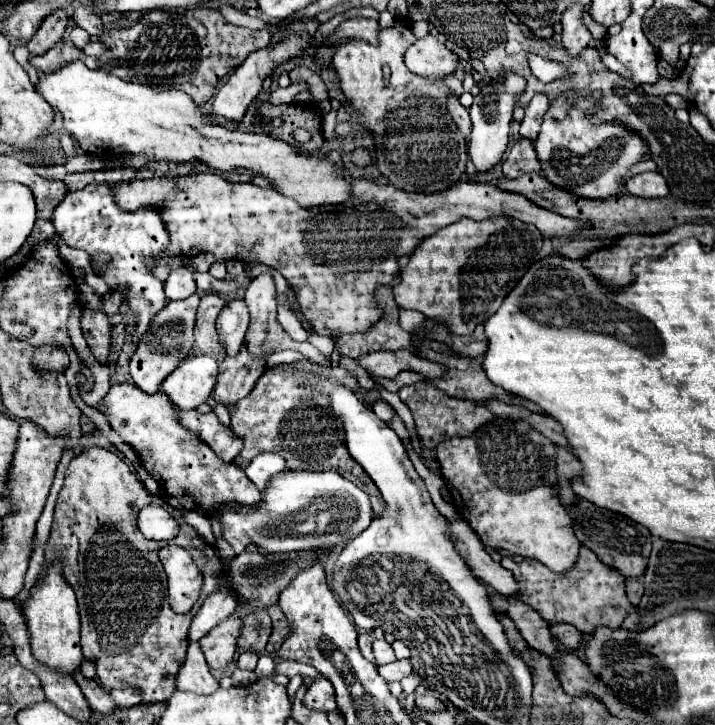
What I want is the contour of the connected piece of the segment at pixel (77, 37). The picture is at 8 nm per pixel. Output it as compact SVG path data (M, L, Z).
M74 27L74 29L70 31L70 41L72 41L76 47L84 49L84 47L90 43L90 35L88 35L88 31L84 31L84 29L80 29L80 27Z

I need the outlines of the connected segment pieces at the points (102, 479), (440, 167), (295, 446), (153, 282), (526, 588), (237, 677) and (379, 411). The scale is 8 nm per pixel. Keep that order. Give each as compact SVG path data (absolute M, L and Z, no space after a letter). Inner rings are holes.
M104 447L84 449L66 469L64 487L58 493L54 509L54 525L50 543L46 545L46 559L52 557L52 549L60 549L64 553L64 573L78 597L84 657L96 661L100 685L106 689L120 689L124 685L134 687L146 691L146 701L154 703L166 701L176 691L176 673L184 663L188 649L188 627L202 601L198 601L188 613L176 613L170 607L166 573L158 557L158 551L166 543L146 539L136 525L138 511L150 503L166 505L162 497L150 495L144 489L142 481L118 455Z
M394 21L392 27L384 27L378 31L378 45L372 45L362 39L344 39L332 47L332 67L338 73L340 89L344 95L352 101L352 105L360 111L362 115L362 125L370 129L376 135L376 165L382 175L388 177L388 181L400 189L408 191L418 191L418 193L434 193L434 191L444 191L448 185L454 185L460 181L460 175L466 171L466 139L464 135L456 129L452 117L444 109L446 101L446 91L450 89L452 93L460 95L462 93L462 81L460 85L446 85L440 87L438 81L424 79L420 75L414 75L412 71L406 69L402 57L408 45L416 41L412 29L402 21ZM388 65L392 75L388 85L384 85L382 79L382 67Z
M290 365L268 369L258 379L252 393L244 397L230 415L230 427L243 443L243 449L234 459L240 469L245 469L256 455L264 451L286 457L288 469L292 471L336 469L340 475L370 495L370 503L376 515L384 513L384 501L378 487L370 481L364 469L360 469L360 465L348 457L348 451L344 449L344 433L340 433L340 421L332 417L328 397L320 393L308 393L304 385L296 385L296 381L292 381Z
M110 183L86 185L80 191L68 191L68 195L56 205L52 213L52 223L58 235L68 247L76 247L94 255L102 251L110 257L108 263L96 271L96 275L110 289L128 289L124 293L126 307L136 315L136 327L132 331L132 343L138 345L150 329L150 321L168 305L164 295L164 283L152 275L158 257L168 249L170 235L162 221L162 211L156 205L146 205L136 211L122 211L114 197L114 187Z
M580 547L578 561L572 569L564 573L554 573L546 565L524 559L522 563L512 563L512 573L518 583L516 597L536 609L548 623L570 623L582 633L592 633L596 625L620 627L622 621L636 609L624 591L624 577L620 571L604 565L588 547ZM616 607L624 611L616 611Z
M236 669L231 675L234 685L246 686L257 681L254 671Z
M378 399L378 401L374 403L372 409L374 413L376 414L376 416L384 420L385 422L390 421L396 414L394 409L383 399Z

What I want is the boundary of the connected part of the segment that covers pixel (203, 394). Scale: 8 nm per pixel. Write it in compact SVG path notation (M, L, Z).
M196 355L180 363L162 383L162 391L182 409L202 405L214 391L218 363L208 355Z

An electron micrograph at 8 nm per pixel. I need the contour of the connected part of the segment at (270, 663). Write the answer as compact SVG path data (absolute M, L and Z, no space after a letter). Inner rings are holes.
M262 653L260 657L258 657L258 665L256 665L256 675L258 677L264 677L264 675L268 675L268 673L272 673L272 669L274 669L274 659L268 655L268 653Z

